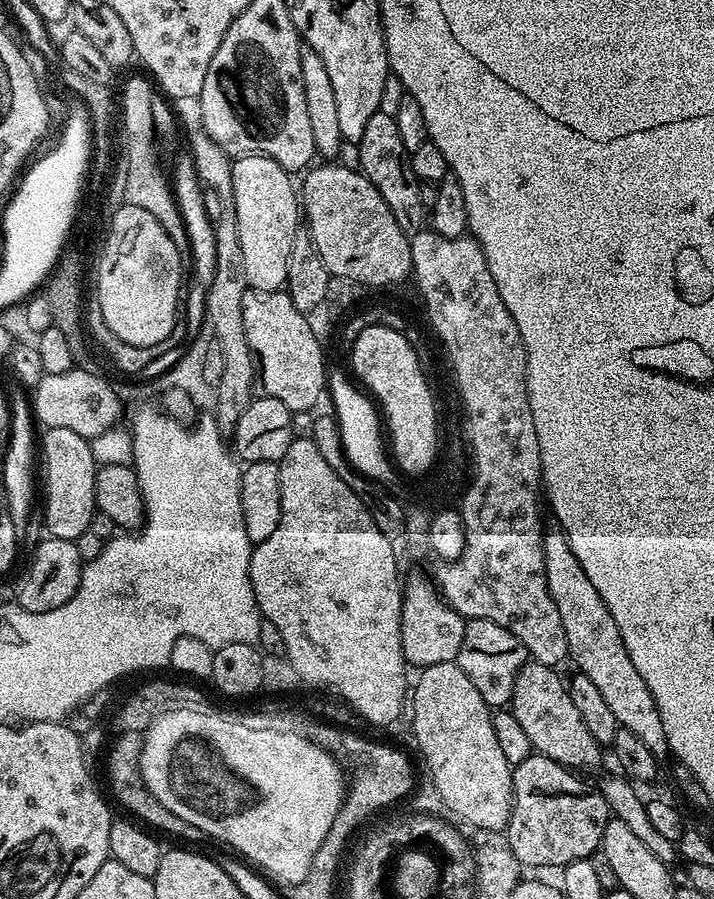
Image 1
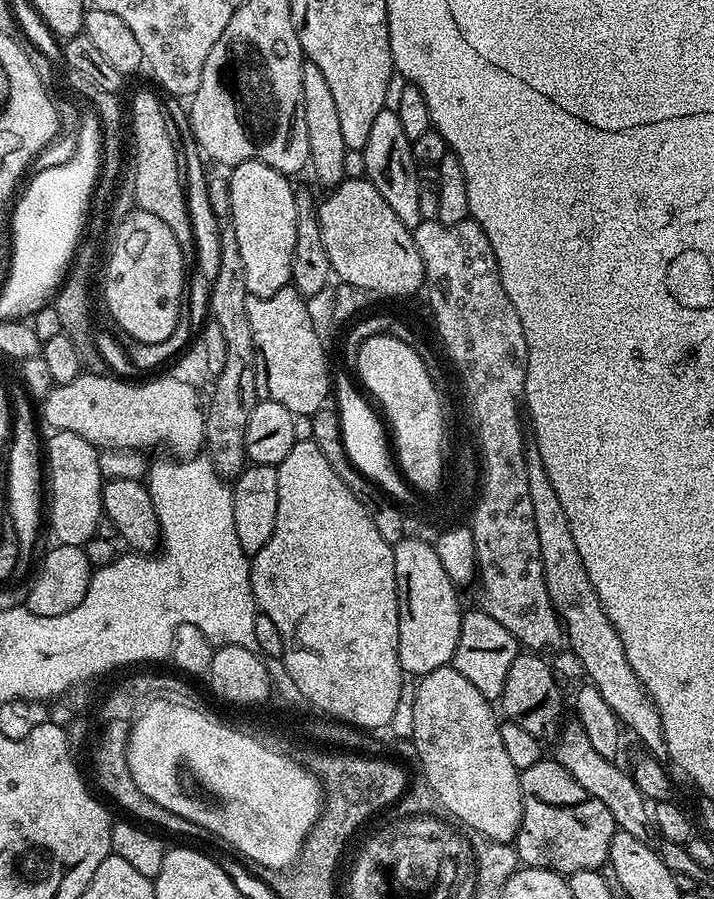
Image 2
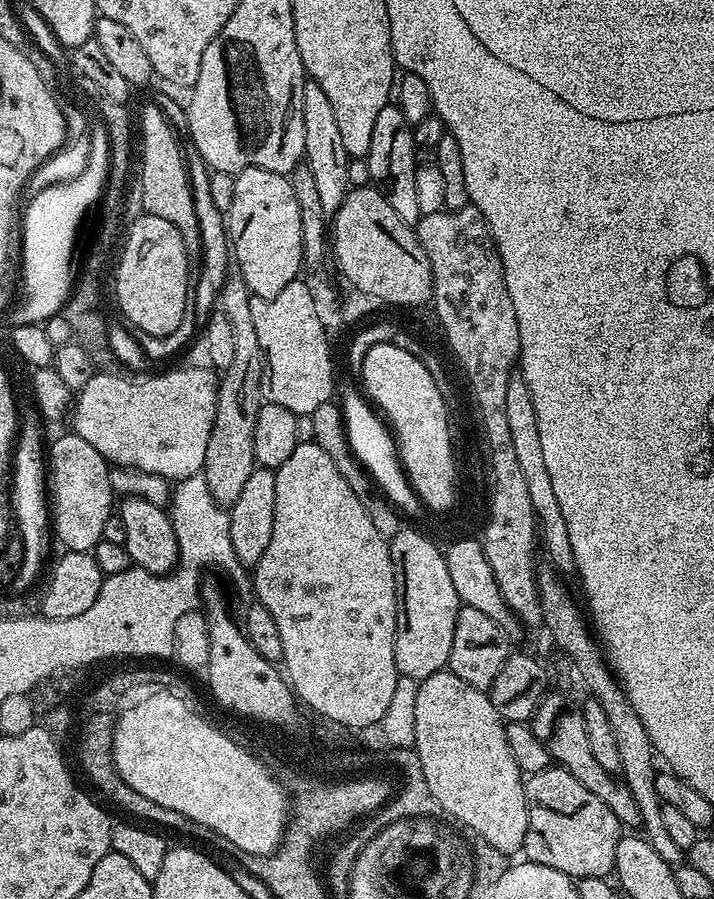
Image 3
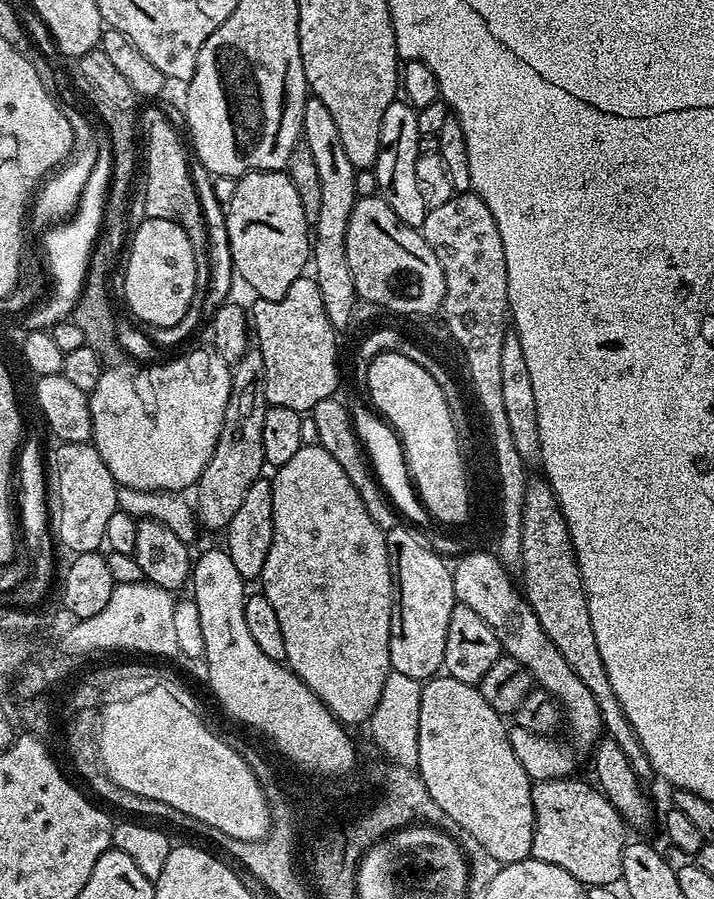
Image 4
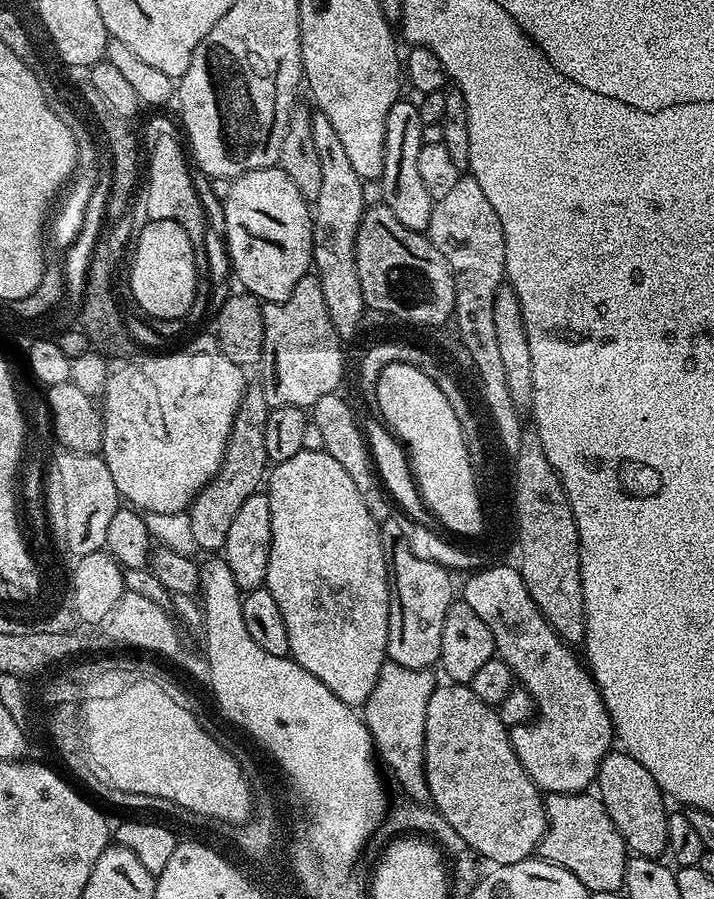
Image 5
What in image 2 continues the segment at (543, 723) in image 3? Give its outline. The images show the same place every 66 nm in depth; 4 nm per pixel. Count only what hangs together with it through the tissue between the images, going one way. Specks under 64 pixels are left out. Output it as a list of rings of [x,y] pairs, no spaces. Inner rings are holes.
[[[569,719],[568,736],[564,736],[553,746],[551,755],[569,772],[580,787],[591,797],[598,798],[605,803],[606,810],[613,815],[617,829],[638,838],[639,841],[651,841],[654,836],[651,809],[644,798],[629,771],[618,767],[615,761],[602,758],[590,740],[586,732],[582,730],[576,719]]]

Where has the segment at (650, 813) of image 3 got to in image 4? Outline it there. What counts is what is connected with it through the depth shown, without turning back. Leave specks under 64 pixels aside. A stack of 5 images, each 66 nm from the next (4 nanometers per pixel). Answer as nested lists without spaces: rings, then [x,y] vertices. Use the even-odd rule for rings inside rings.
[[[544,478],[529,479],[524,495],[522,550],[518,568],[519,571],[524,571],[522,591],[538,622],[542,622],[542,630],[546,630],[550,642],[558,646],[558,654],[562,654],[562,658],[570,662],[570,670],[574,670],[574,674],[582,678],[586,690],[594,694],[594,702],[598,702],[600,722],[607,739],[622,746],[622,754],[630,758],[630,766],[634,766],[634,774],[638,774],[642,782],[653,779],[652,757],[649,752],[642,750],[642,742],[638,742],[638,734],[634,734],[634,726],[630,726],[630,718],[626,718],[622,702],[618,702],[614,686],[610,686],[602,654],[598,654],[594,626],[590,626],[590,606],[586,602],[586,590],[576,561],[576,552],[572,549],[570,521],[565,518],[562,505],[556,501],[556,490]]]

